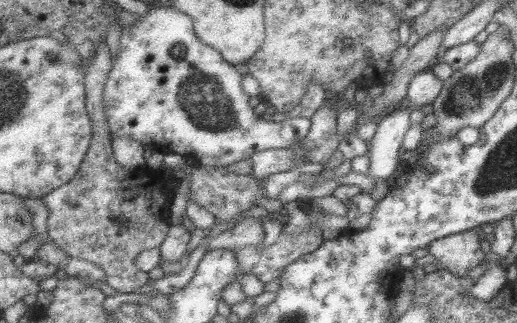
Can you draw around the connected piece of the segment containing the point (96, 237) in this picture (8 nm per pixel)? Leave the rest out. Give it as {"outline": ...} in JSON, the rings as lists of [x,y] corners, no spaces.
{"outline":[[[101,42],[96,55],[90,60],[88,73],[86,73],[87,106],[90,117],[93,118],[94,140],[86,154],[86,160],[82,163],[78,174],[73,181],[65,186],[54,190],[54,193],[43,197],[46,205],[50,207],[50,218],[48,218],[48,230],[50,237],[70,256],[86,259],[94,264],[100,265],[106,271],[107,284],[118,290],[118,292],[136,292],[136,289],[150,282],[150,274],[142,272],[137,266],[137,258],[144,250],[160,248],[170,234],[170,206],[172,199],[180,187],[180,179],[172,178],[165,170],[154,171],[149,168],[134,168],[128,170],[118,162],[113,148],[113,131],[106,116],[106,81],[110,78],[114,64],[112,63],[112,52],[106,42]]]}

